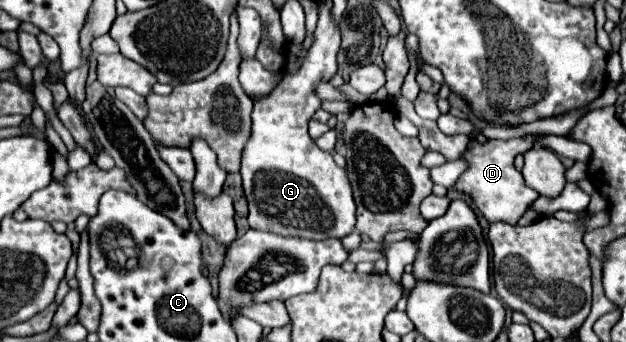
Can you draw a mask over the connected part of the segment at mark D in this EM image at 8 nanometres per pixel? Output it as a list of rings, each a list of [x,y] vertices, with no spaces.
[[[532,134],[532,136],[512,138],[512,140],[488,140],[486,144],[480,144],[476,140],[470,142],[464,154],[464,158],[470,162],[470,168],[460,176],[460,180],[456,182],[456,188],[474,200],[474,204],[486,216],[488,222],[516,224],[520,216],[526,212],[528,208],[526,204],[538,198],[538,192],[534,188],[528,188],[520,172],[514,168],[514,158],[530,150],[540,136],[542,134]]]

